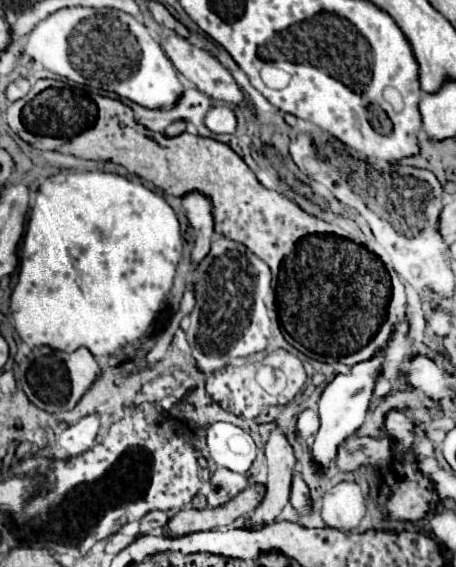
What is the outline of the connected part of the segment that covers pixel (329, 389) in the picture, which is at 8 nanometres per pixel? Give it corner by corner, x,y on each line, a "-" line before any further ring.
383,350
377,352
375,356
371,356
365,362
359,362
355,366
349,368
347,374
337,374
323,390
321,398
319,398
319,418
321,418
321,426
319,432
315,436
315,444
311,448
313,460
321,466
321,470
333,462
333,458
337,456
337,446
341,442
345,442
345,438
349,434
353,434
365,418
365,412
369,408
369,400
373,396
373,386
377,382
377,378
381,376
381,366
385,362
385,354

